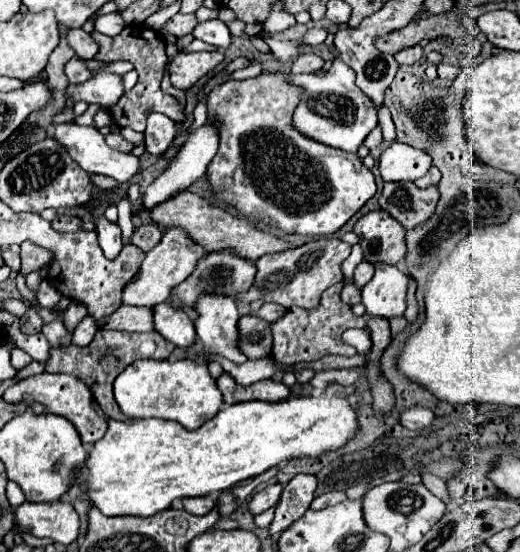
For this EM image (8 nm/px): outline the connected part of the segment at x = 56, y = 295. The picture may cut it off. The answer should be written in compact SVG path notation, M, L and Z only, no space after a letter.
M44 280L36 290L36 298L42 308L54 308L60 300L60 292L48 280Z

